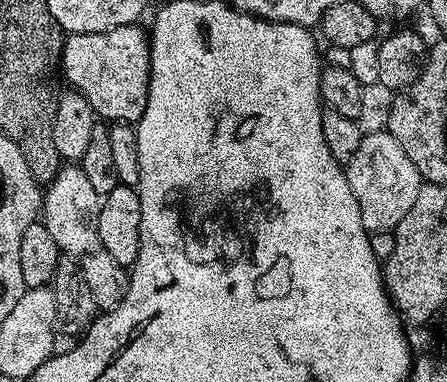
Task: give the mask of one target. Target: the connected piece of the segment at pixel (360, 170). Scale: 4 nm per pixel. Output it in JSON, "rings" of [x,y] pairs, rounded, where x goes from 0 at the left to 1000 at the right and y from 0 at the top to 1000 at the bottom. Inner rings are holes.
{"rings":[[[866,340],[808,353],[805,380],[792,414],[774,432],[783,497],[792,497],[792,518],[801,518],[801,550],[810,560],[810,592],[826,607],[872,607],[917,560],[917,539],[926,539],[926,518],[935,518],[935,497],[944,463],[917,424],[917,411],[899,382],[890,382],[890,361],[881,361]]]}

